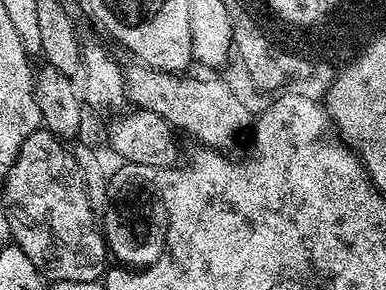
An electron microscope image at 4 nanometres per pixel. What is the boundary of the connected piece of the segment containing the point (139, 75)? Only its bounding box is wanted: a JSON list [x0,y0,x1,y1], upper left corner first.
[125,63,252,150]

